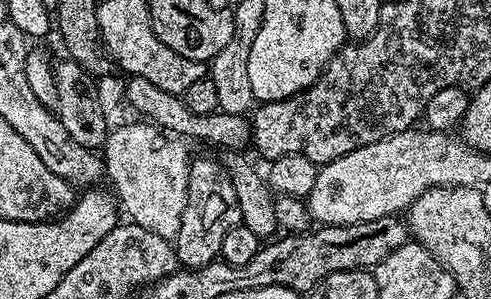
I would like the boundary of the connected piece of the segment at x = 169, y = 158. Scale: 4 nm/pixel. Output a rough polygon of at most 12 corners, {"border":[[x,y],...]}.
{"border":[[154,124],[108,132],[104,172],[130,222],[173,241],[191,157]]}

